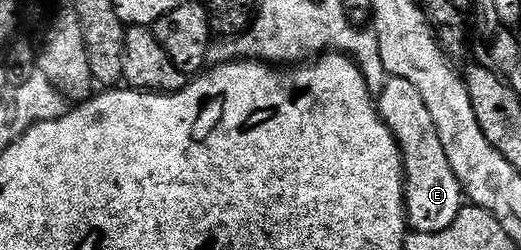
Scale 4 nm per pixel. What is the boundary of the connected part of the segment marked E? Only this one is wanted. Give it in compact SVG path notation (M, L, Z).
M387 77L384 88L376 96L378 115L388 124L394 134L398 146L402 150L402 163L406 169L406 221L407 227L417 234L431 234L443 231L452 226L456 216L460 216L464 205L464 191L460 180L456 180L456 172L452 172L452 164L448 164L448 156L444 153L444 144L440 144L440 135L436 133L436 124L432 124L432 116L424 105L418 89L403 78Z

